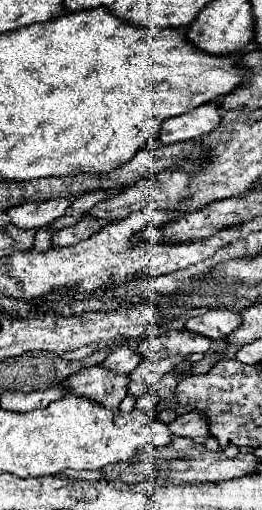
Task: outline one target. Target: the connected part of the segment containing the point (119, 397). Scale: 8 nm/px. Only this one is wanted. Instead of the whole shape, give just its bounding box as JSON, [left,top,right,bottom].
[61,367,127,409]

